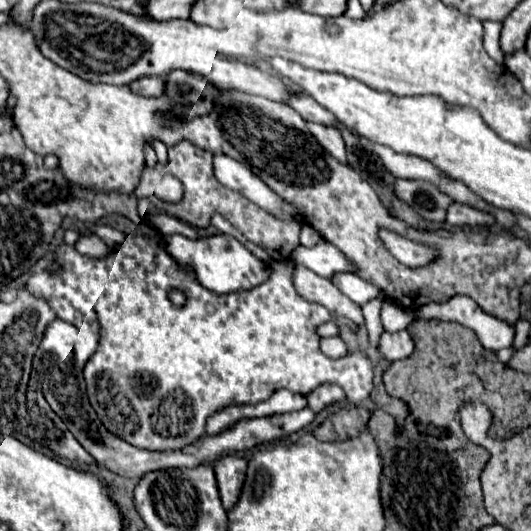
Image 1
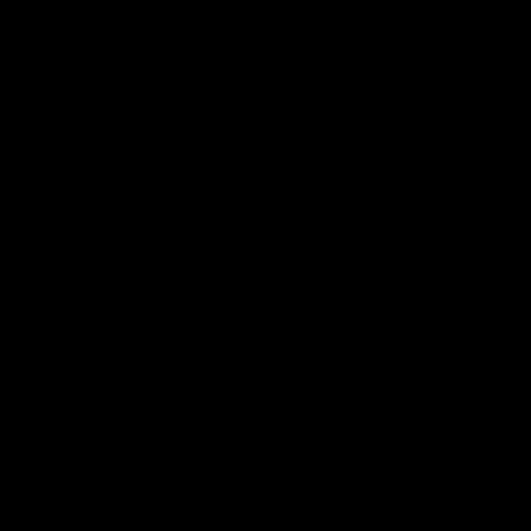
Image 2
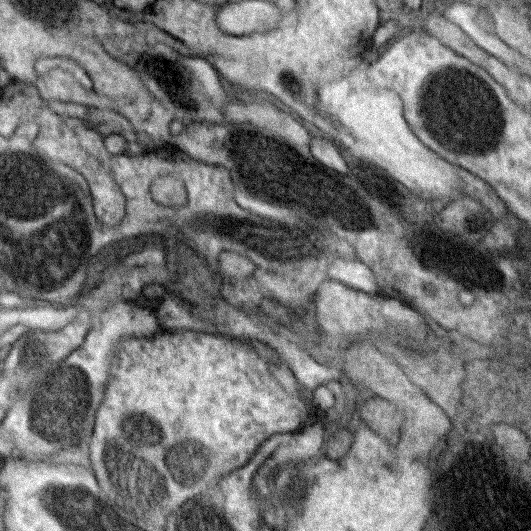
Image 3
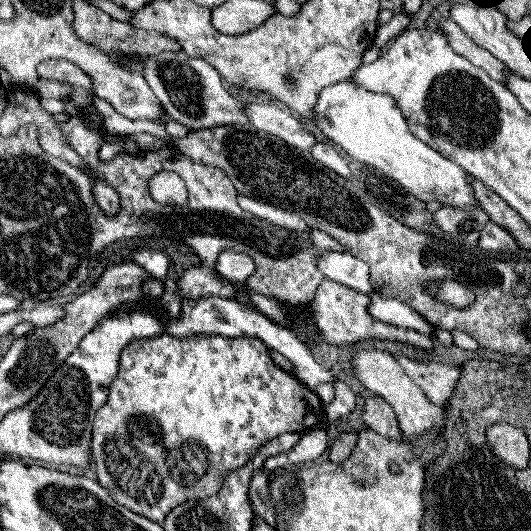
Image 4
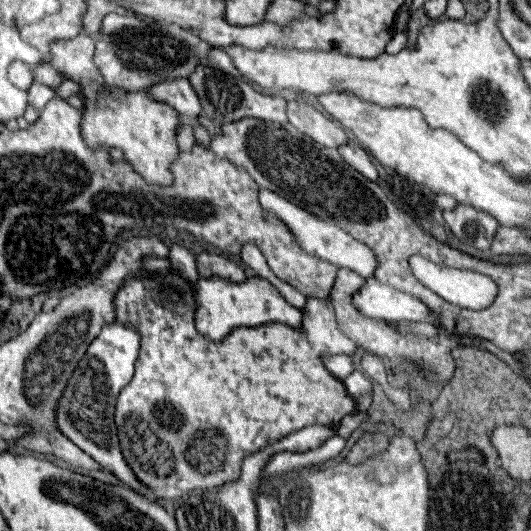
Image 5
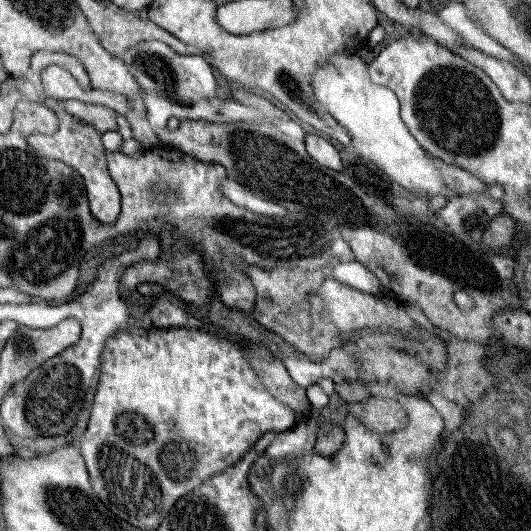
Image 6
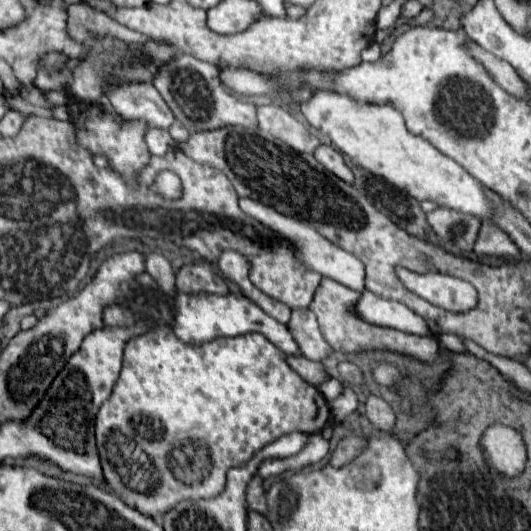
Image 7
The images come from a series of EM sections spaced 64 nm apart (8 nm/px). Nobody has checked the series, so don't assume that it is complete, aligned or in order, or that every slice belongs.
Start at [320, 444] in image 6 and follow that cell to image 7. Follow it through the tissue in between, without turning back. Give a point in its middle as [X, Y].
[346, 451]

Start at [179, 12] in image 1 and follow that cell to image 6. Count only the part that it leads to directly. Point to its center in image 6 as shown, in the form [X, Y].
[250, 16]

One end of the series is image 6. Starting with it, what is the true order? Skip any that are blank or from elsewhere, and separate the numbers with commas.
6, 3, 4, 7, 5, 1

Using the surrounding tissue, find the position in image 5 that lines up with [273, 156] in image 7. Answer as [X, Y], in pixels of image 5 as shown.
[294, 148]

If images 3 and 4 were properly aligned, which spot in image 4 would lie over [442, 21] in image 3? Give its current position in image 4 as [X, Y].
[442, 21]

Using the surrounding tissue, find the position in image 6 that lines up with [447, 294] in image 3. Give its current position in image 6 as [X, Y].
[442, 294]

